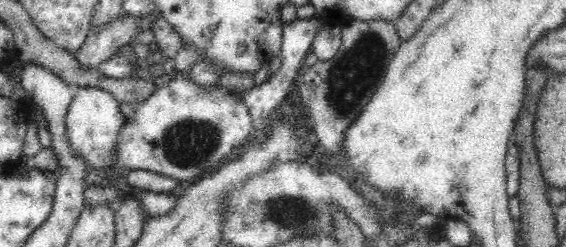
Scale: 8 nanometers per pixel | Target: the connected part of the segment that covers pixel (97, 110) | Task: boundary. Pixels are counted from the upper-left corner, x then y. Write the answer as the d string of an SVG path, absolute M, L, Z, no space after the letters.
M77 88L71 96L70 105L65 117L65 136L67 144L74 155L77 155L93 171L106 171L116 167L116 143L126 117L120 110L116 98L100 88Z

